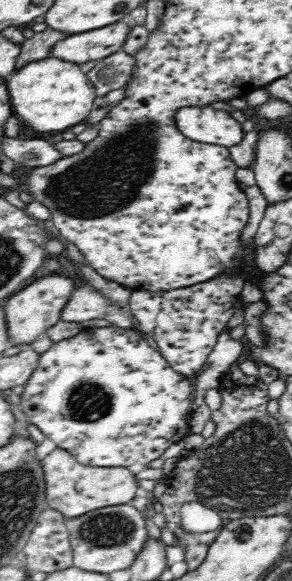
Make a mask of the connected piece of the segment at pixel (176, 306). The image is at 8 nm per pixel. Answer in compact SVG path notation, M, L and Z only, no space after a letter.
M258 185L247 186L245 194L249 203L249 220L240 234L240 245L247 252L234 267L229 267L228 274L220 274L216 278L198 282L192 287L177 288L166 292L131 291L126 308L138 324L137 330L144 337L150 335L156 339L158 349L170 366L190 381L204 370L208 355L212 352L220 334L227 329L236 308L235 304L241 298L241 292L246 282L251 266L250 253L255 246L255 236L260 222L269 206Z

